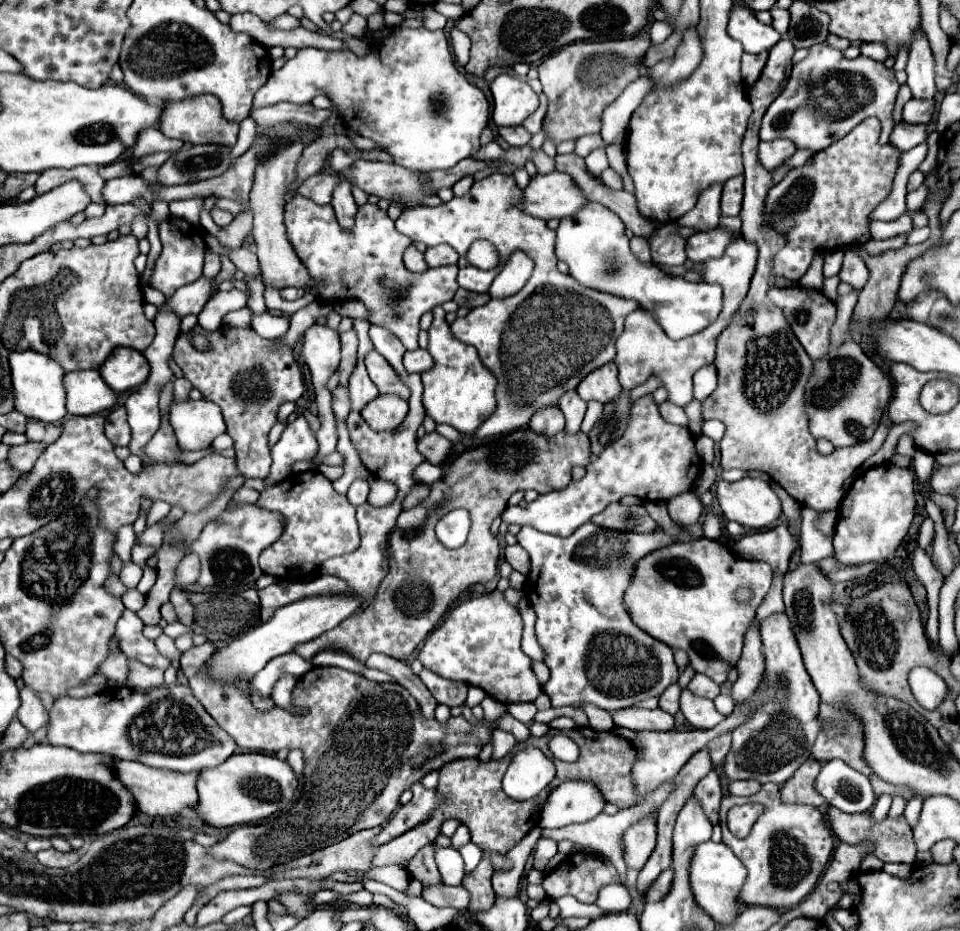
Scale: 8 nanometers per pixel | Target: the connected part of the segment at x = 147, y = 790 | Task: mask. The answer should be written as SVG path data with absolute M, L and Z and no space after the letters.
M119 760L115 766L117 766L117 776L121 778L121 782L133 792L139 812L145 812L149 816L177 816L183 808L197 806L199 796L195 790L195 782L199 772L183 774L183 772L151 768L141 762L125 762L125 760Z

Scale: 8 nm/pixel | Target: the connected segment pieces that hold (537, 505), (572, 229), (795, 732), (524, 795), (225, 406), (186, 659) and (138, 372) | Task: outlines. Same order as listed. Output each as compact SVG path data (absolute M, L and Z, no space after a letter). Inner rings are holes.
M651 394L641 396L633 402L631 422L625 434L609 444L597 462L587 466L585 478L571 482L563 490L555 490L539 496L525 508L509 506L501 520L507 524L531 526L539 532L557 536L573 534L581 524L589 522L591 516L605 510L607 504L621 500L625 494L633 494L645 500L671 500L673 496L691 490L693 478L701 472L701 456L695 450L695 436L685 426L669 424L659 414L659 404Z
M589 202L577 214L563 218L557 228L557 258L567 262L569 274L599 292L637 300L641 308L653 310L663 330L673 338L685 338L701 332L713 324L723 308L723 292L719 284L687 282L683 278L669 278L653 264L641 264L629 250L629 238L621 220L603 204Z
M785 612L761 622L761 638L769 698L747 724L733 730L733 746L723 770L729 780L783 784L811 756L811 746L823 728L823 720L819 718L819 692L813 688L811 676L803 666L799 644Z
M527 746L513 754L513 760L503 778L503 790L513 800L529 800L537 796L555 776L555 766L547 756L535 748Z
M195 326L189 334L179 336L175 342L173 358L183 370L185 378L203 394L205 400L215 402L227 424L227 434L235 440L237 468L243 478L265 478L271 468L271 452L267 436L271 426L277 422L277 408L281 402L297 400L303 394L301 370L293 360L289 348L275 350L273 340L261 338L251 328L219 328L205 332ZM193 336L205 336L211 344L207 352L193 348Z
M211 642L201 646L193 646L181 654L181 670L189 680L189 688L193 696L203 704L203 708L215 718L215 722L241 746L247 750L257 752L279 752L281 748L299 748L305 756L305 770L303 770L303 796L299 798L293 808L269 824L255 824L255 826L239 826L235 828L225 840L217 842L209 848L209 856L215 860L233 860L245 868L253 870L269 870L275 864L295 860L309 852L321 850L337 840L351 836L365 828L381 826L391 812L399 804L399 796L419 782L425 774L433 770L441 770L449 760L459 758L475 758L481 748L487 744L494 730L493 724L507 712L507 706L491 696L486 696L481 702L484 718L480 724L471 724L463 716L449 718L447 724L433 720L425 720L421 716L417 700L397 682L393 684L377 684L359 674L347 672L343 668L313 668L305 676L297 680L293 690L293 702L297 706L309 708L305 716L293 716L279 706L271 712L259 712L253 708L251 700L243 694L241 686L221 686L213 682L207 674L207 660L215 652Z
M117 348L99 372L115 392L125 392L141 386L149 378L149 362L139 350Z

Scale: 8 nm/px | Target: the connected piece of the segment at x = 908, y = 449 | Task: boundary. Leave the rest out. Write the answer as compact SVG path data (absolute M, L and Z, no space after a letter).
M903 436L899 440L899 446L897 446L897 454L905 454L905 456L911 456L913 452L917 452L917 444L913 444L913 438L911 436Z

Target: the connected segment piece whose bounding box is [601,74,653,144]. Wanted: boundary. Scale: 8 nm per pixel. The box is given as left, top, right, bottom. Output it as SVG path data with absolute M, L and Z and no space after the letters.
M649 74L639 76L625 88L625 92L611 106L605 108L601 136L607 144L625 144L631 114L641 104L641 100L649 92L651 84L653 84L653 78Z

